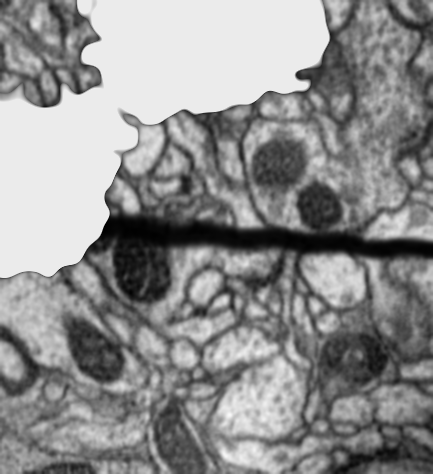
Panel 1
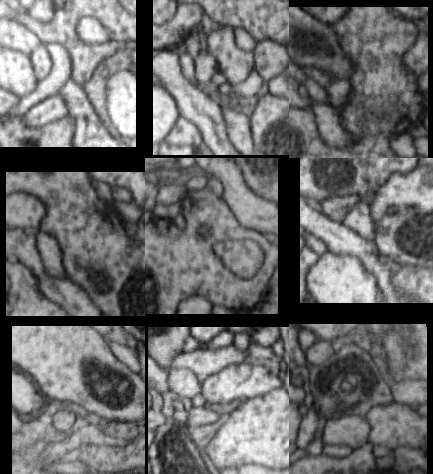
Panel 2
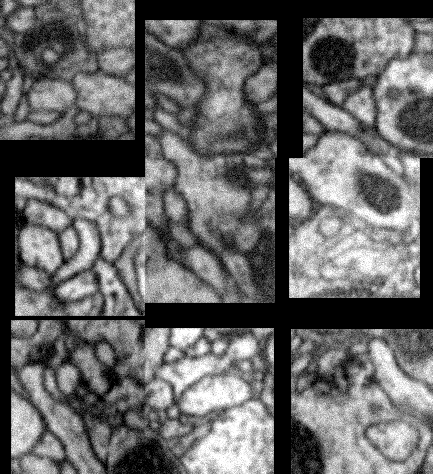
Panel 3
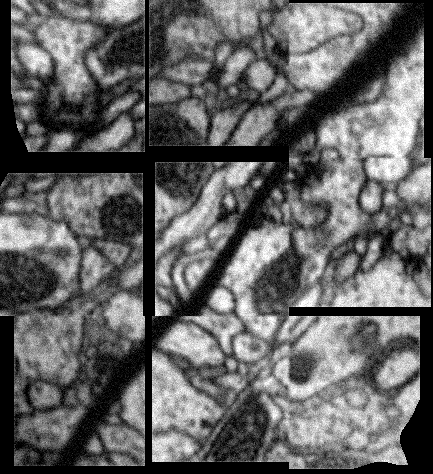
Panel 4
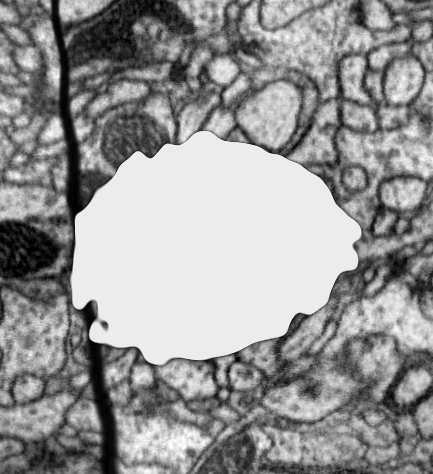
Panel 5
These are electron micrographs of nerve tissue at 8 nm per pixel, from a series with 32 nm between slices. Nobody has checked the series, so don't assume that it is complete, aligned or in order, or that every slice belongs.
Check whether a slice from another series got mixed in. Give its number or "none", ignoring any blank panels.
none

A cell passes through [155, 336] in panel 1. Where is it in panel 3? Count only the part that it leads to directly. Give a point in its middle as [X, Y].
[415, 168]

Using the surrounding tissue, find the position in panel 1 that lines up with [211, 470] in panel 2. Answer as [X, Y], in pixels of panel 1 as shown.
[209, 448]

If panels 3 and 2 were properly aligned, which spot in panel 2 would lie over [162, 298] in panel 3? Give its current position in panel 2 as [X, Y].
[40, 331]

